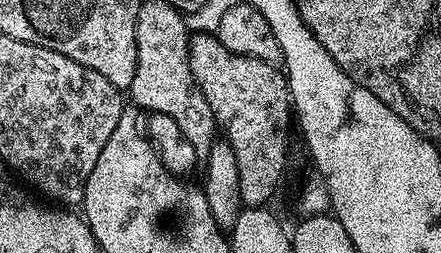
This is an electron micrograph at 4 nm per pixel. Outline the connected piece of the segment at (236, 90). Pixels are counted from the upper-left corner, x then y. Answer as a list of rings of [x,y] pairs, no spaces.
[[[193,32],[188,42],[188,54],[190,71],[194,71],[194,79],[206,103],[210,103],[219,132],[223,140],[234,147],[245,206],[267,206],[288,165],[288,124],[291,121],[293,124],[294,106],[287,76],[273,62],[230,51],[211,32]]]

